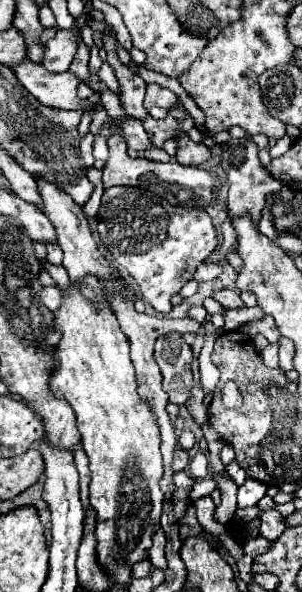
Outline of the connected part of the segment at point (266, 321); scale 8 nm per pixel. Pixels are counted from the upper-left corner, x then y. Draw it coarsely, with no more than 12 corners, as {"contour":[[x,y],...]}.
{"contour":[[270,316],[246,324],[250,336],[262,334],[268,342],[282,338]]}

